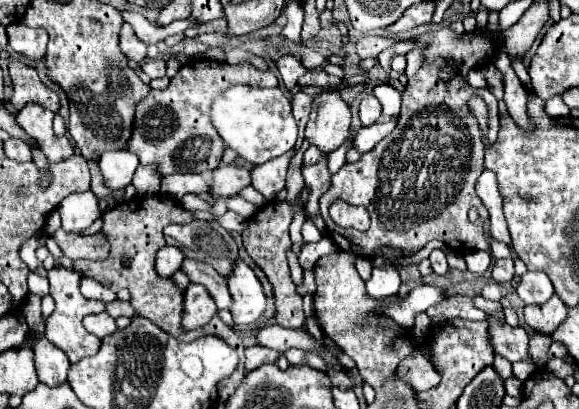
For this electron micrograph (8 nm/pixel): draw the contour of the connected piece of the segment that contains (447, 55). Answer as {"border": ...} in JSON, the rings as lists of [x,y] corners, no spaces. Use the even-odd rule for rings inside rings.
{"border":[[[451,27],[433,29],[431,33],[423,35],[419,41],[429,43],[429,47],[423,49],[425,63],[419,69],[419,75],[415,75],[413,81],[407,81],[405,91],[401,91],[401,113],[399,113],[397,127],[393,129],[391,135],[387,135],[381,143],[377,143],[375,149],[363,153],[357,163],[345,163],[339,169],[339,173],[333,175],[329,191],[319,201],[321,203],[321,217],[325,219],[329,237],[335,241],[335,245],[341,251],[353,253],[357,257],[375,259],[379,255],[377,251],[381,247],[399,249],[403,255],[409,257],[409,255],[417,253],[419,249],[423,249],[433,239],[443,241],[445,245],[449,245],[453,251],[459,251],[459,253],[469,253],[469,251],[479,251],[479,249],[481,251],[491,251],[491,247],[489,247],[489,243],[483,235],[483,223],[489,219],[489,213],[475,193],[477,177],[483,173],[485,147],[483,147],[483,141],[481,141],[483,135],[481,135],[479,123],[467,109],[467,99],[473,97],[473,95],[479,95],[489,105],[489,133],[487,133],[487,139],[491,143],[497,139],[499,111],[497,111],[495,95],[487,89],[469,87],[469,83],[463,79],[463,75],[477,65],[485,65],[489,61],[491,53],[499,51],[499,45],[495,41],[487,39],[485,33],[455,35],[451,31]],[[443,63],[449,63],[459,71],[459,73],[455,73],[455,77],[449,83],[439,81],[439,65],[443,65]],[[337,199],[347,201],[349,205],[363,205],[371,215],[371,227],[365,233],[337,227],[331,221],[329,211],[327,211],[329,205]],[[469,207],[477,207],[477,213],[479,213],[477,223],[469,221],[469,217],[467,217]]]}

